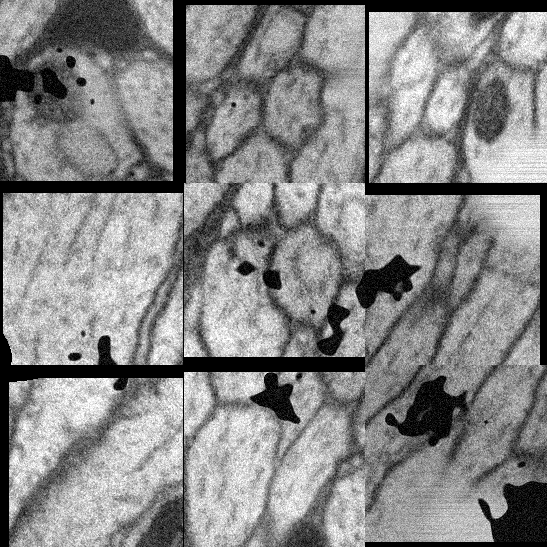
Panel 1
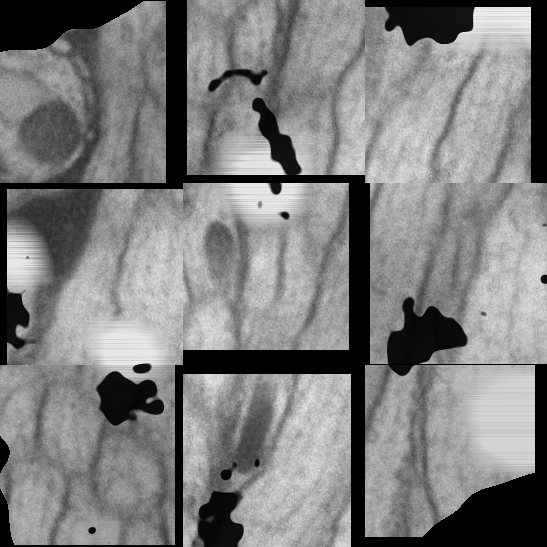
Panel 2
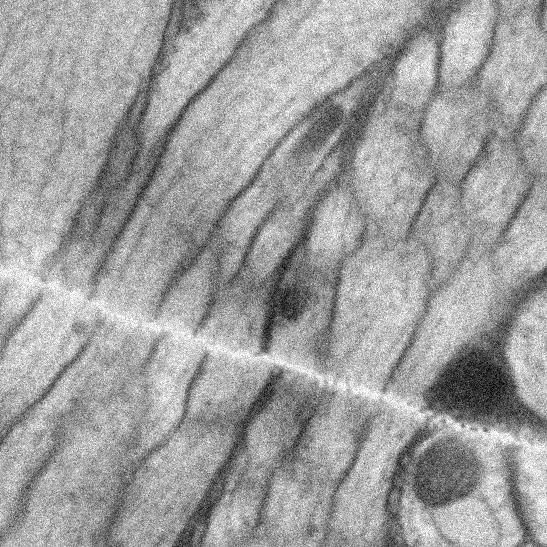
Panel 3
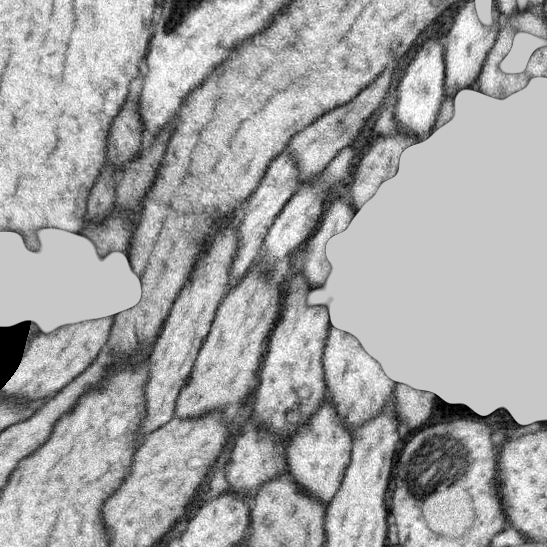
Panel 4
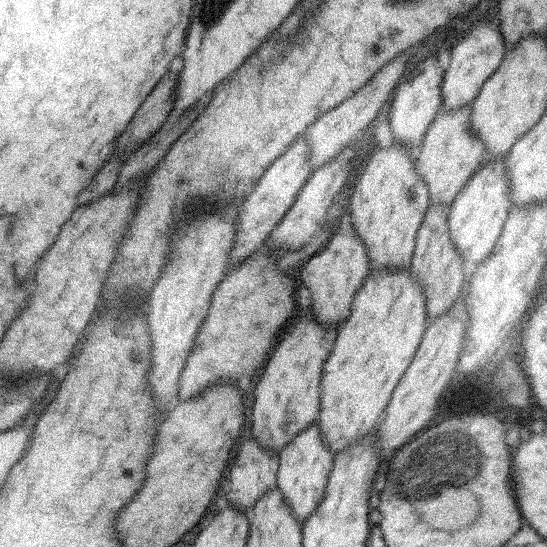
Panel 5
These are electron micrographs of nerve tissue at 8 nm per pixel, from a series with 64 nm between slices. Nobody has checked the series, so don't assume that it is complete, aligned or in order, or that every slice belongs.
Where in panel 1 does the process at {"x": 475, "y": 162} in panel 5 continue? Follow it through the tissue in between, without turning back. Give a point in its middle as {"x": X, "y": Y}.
{"x": 305, "y": 279}

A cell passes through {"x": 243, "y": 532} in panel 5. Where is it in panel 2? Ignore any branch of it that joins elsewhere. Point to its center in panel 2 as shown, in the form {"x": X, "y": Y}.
{"x": 250, "y": 39}

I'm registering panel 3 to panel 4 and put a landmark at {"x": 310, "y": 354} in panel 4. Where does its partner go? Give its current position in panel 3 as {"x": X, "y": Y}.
{"x": 306, "y": 357}

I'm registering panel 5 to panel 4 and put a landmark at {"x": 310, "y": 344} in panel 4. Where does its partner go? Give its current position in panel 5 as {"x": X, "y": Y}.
{"x": 320, "y": 349}

